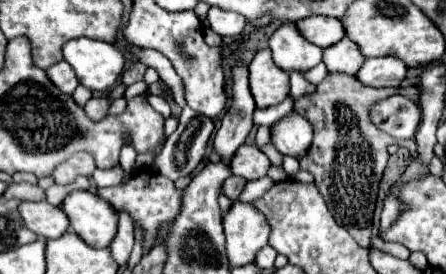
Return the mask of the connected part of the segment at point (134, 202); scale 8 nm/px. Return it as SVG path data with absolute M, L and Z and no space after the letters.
M142 168L142 170L134 172L132 178L120 186L96 188L96 194L100 198L104 198L106 202L110 202L116 212L126 212L132 218L134 226L142 228L142 232L144 232L144 244L142 244L144 254L148 254L152 250L152 246L156 244L160 228L174 222L174 218L182 210L182 190L176 188L170 178L158 174L152 168Z

